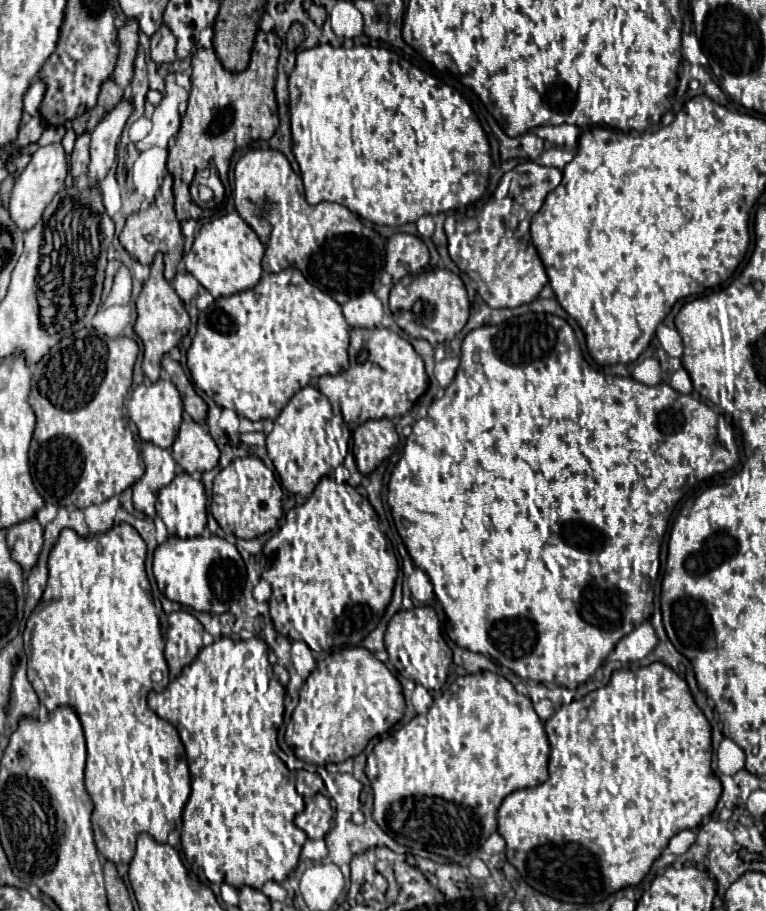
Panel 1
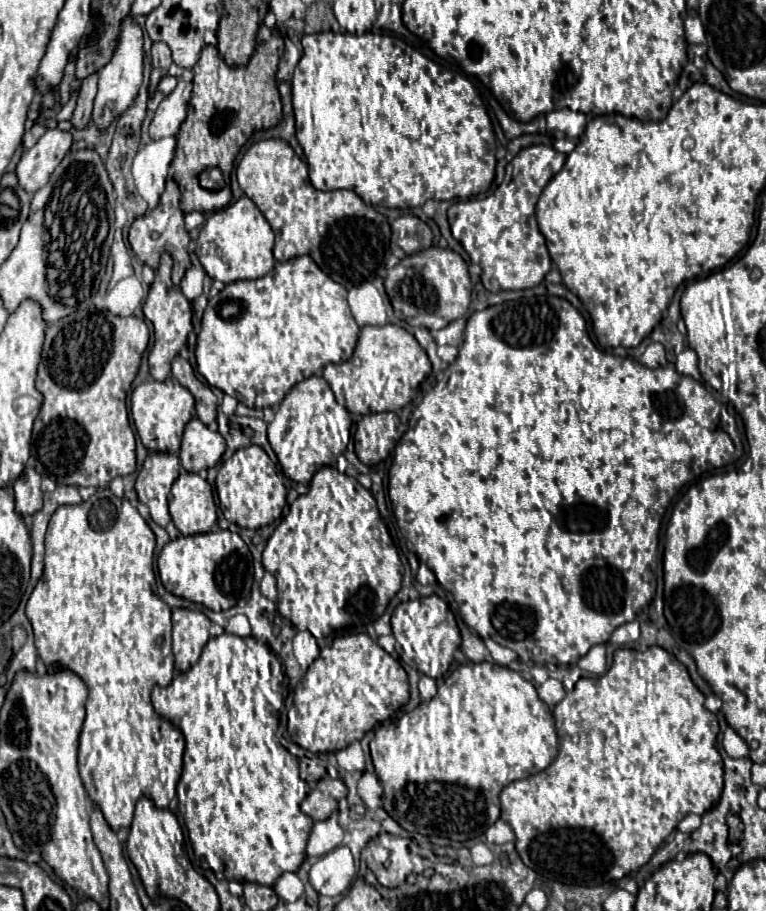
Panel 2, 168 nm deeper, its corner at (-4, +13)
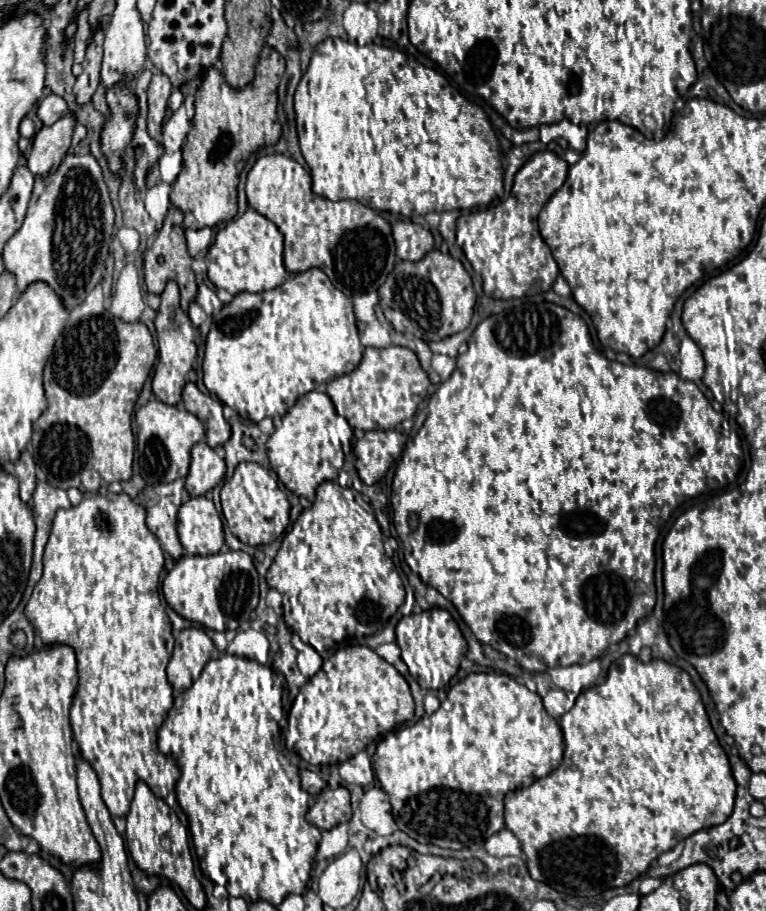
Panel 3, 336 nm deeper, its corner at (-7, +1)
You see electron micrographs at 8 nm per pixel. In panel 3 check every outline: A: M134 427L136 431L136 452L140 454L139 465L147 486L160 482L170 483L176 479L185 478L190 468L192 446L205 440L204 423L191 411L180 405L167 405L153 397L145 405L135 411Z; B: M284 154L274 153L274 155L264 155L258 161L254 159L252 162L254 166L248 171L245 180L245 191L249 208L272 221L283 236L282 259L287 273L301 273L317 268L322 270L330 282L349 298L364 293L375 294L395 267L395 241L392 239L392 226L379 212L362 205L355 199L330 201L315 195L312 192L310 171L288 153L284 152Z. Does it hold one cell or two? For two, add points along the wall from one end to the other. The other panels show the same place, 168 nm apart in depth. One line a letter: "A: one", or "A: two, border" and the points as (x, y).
A: one
B: one

